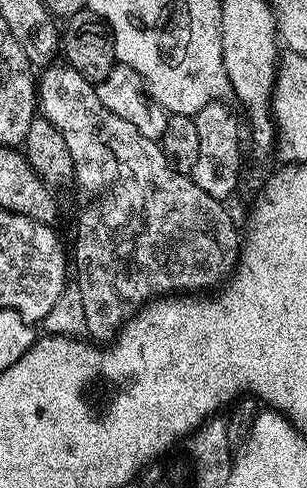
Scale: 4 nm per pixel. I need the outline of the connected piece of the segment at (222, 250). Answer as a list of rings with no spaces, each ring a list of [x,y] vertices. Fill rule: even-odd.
[[[49,65],[40,72],[37,83],[37,98],[39,100],[40,114],[59,133],[63,133],[63,141],[67,141],[67,149],[71,153],[73,170],[75,172],[76,186],[81,186],[81,191],[85,195],[94,195],[94,199],[81,211],[81,216],[77,219],[77,248],[71,251],[71,255],[77,258],[77,279],[75,285],[83,297],[83,317],[85,318],[85,331],[88,338],[93,341],[109,341],[116,336],[117,332],[124,327],[125,322],[133,316],[136,311],[140,311],[146,303],[154,297],[169,297],[174,293],[205,293],[208,287],[217,289],[222,286],[232,276],[239,258],[239,227],[233,224],[233,219],[229,216],[226,204],[220,199],[211,197],[211,193],[203,193],[199,185],[195,185],[192,177],[185,173],[178,173],[173,168],[169,158],[163,153],[160,142],[151,137],[143,137],[135,125],[130,125],[128,121],[123,121],[123,117],[115,117],[103,101],[99,101],[99,93],[96,86],[89,83],[77,72],[76,69],[68,65]]]

